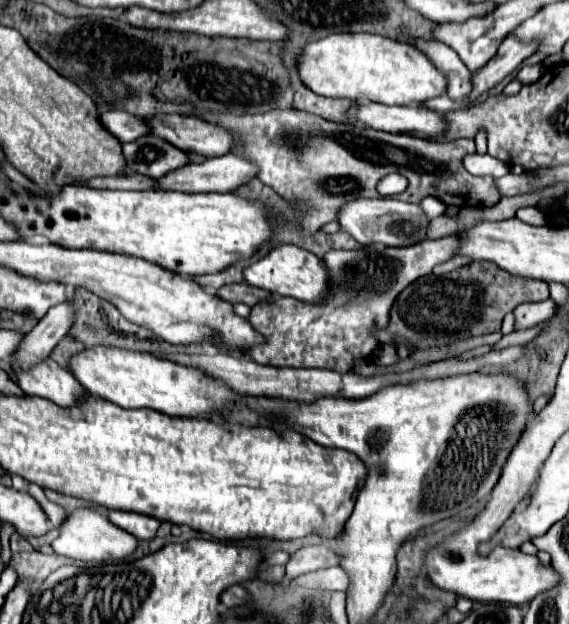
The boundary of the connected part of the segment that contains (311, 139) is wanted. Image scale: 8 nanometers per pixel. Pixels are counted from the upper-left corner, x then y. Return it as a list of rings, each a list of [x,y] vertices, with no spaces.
[[[272,109],[256,115],[214,111],[194,115],[240,137],[232,153],[256,165],[256,177],[290,203],[304,235],[314,235],[324,223],[334,221],[334,209],[346,201],[382,197],[376,187],[380,179],[390,173],[400,173],[408,179],[406,191],[394,195],[406,203],[418,203],[428,195],[458,207],[496,205],[500,201],[498,193],[494,193],[494,179],[474,177],[462,167],[462,157],[476,151],[472,139],[434,145],[432,141],[406,133],[386,133],[352,123],[336,123],[300,109]]]

